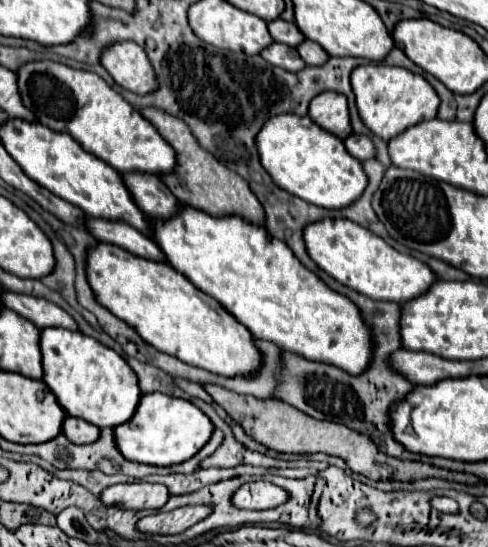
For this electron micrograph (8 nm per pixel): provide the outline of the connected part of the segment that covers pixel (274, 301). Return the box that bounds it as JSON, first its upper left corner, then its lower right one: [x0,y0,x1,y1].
[151,206,371,374]

